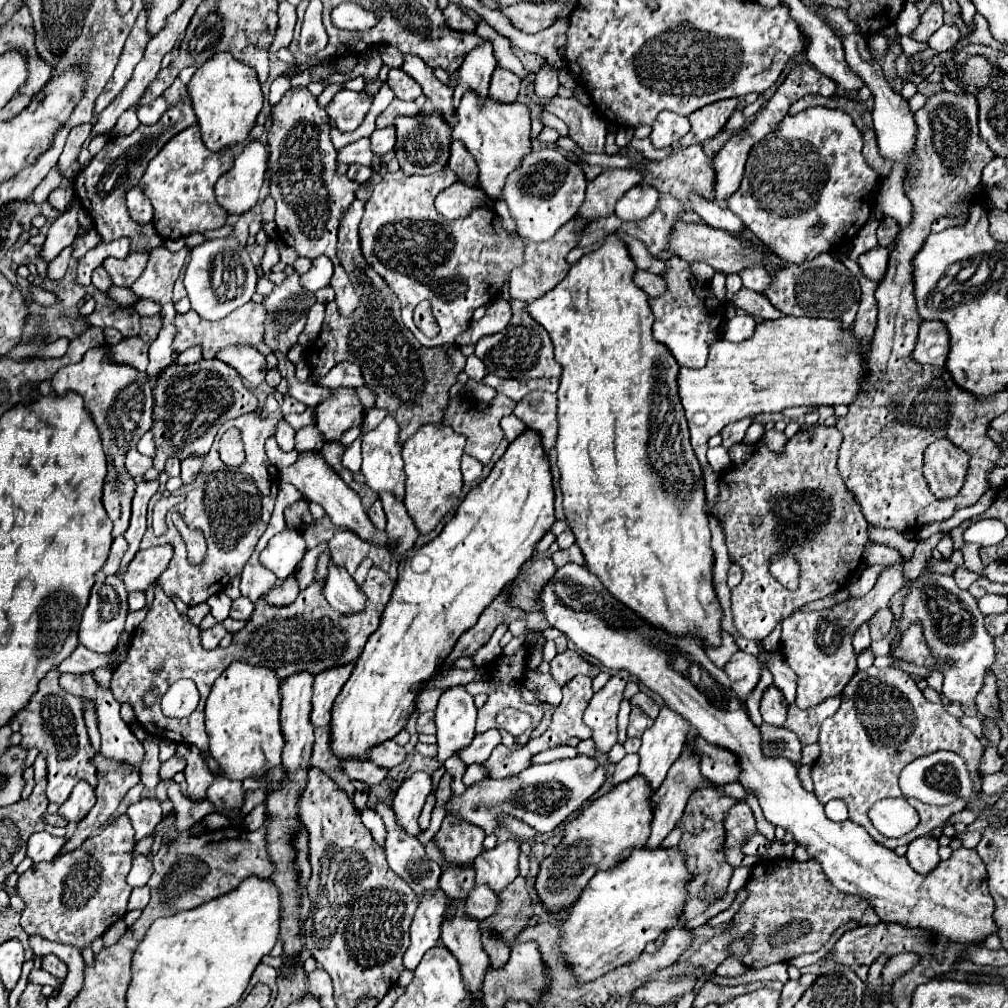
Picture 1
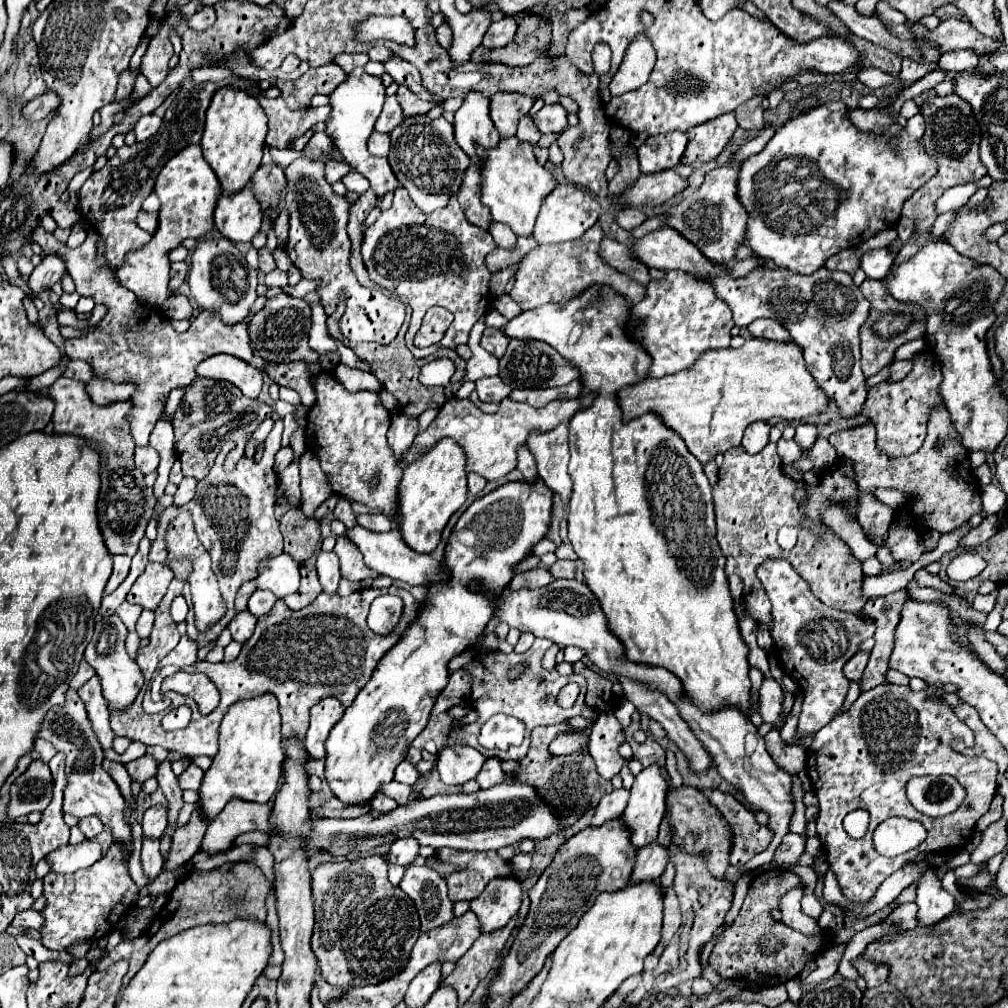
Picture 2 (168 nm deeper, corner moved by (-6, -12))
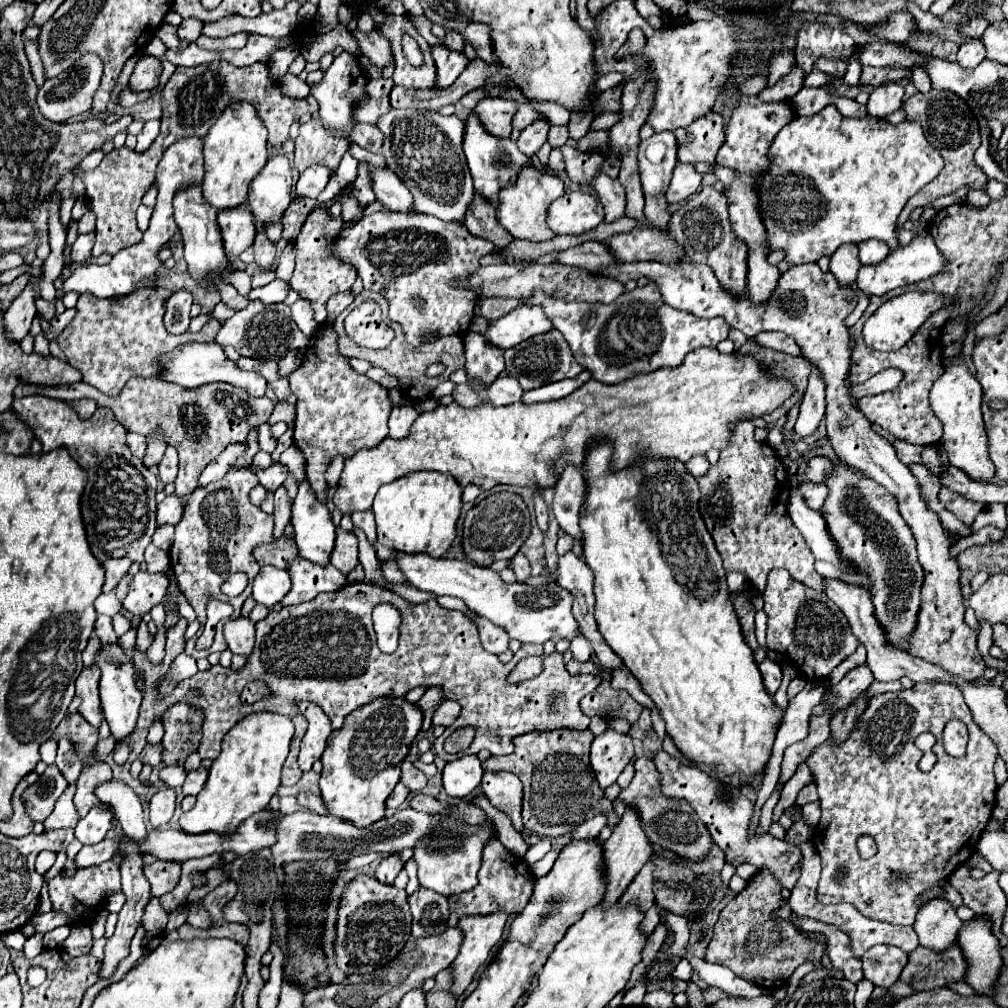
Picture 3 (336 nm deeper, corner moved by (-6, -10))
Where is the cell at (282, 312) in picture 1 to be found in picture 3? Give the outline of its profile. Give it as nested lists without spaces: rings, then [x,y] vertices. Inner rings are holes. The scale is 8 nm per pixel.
[[[250,301],[246,309],[236,311],[230,319],[226,319],[214,339],[218,345],[232,345],[242,357],[250,359],[272,359],[280,361],[290,349],[306,349],[308,337],[296,327],[290,317],[290,307],[284,303],[264,305],[260,301]]]

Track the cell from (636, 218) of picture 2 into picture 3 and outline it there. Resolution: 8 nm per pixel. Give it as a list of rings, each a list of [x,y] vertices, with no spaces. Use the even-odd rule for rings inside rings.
[[[600,173],[592,181],[592,187],[604,205],[606,211],[606,223],[612,223],[620,217],[624,217],[624,207],[626,207],[626,197],[624,197],[624,187],[616,183],[616,179],[610,179],[608,175]]]

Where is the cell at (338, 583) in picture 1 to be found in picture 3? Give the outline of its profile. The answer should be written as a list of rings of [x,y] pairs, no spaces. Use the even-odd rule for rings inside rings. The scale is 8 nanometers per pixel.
[[[306,479],[300,483],[296,501],[292,505],[292,525],[296,531],[300,557],[318,565],[328,565],[334,549],[336,527],[328,507],[316,501],[316,495]]]

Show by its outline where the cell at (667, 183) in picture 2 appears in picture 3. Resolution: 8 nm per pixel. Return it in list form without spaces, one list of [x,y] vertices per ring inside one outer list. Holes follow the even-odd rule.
[[[678,163],[674,167],[674,175],[672,175],[672,181],[666,193],[668,203],[676,205],[680,201],[686,201],[690,195],[694,195],[700,189],[700,181],[702,181],[702,175],[696,173],[694,165]]]

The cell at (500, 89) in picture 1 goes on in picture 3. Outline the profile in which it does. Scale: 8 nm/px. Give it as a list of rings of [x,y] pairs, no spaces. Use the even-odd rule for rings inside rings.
[[[490,97],[490,99],[482,99],[474,111],[480,119],[480,123],[484,123],[484,129],[492,135],[498,137],[510,137],[512,131],[512,115],[518,107],[518,101],[506,101],[500,97]]]

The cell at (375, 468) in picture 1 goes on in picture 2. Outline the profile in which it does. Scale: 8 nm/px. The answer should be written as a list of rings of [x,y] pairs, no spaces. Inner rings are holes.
[[[402,413],[392,415],[392,423],[390,423],[390,431],[388,431],[388,447],[392,449],[398,463],[400,463],[400,457],[404,457],[404,453],[408,453],[416,433],[418,433],[416,419],[410,419]]]

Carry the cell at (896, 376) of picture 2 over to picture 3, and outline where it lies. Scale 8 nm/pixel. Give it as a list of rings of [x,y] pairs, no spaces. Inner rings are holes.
[[[884,369],[884,371],[876,373],[874,377],[870,377],[866,383],[852,385],[850,387],[850,395],[854,399],[866,397],[866,395],[878,395],[878,393],[896,389],[900,381],[902,381],[902,371],[900,369]]]

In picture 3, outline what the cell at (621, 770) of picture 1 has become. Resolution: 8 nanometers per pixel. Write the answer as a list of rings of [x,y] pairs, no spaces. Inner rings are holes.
[[[596,815],[594,819],[576,827],[570,835],[572,835],[572,841],[580,841],[580,839],[588,841],[588,839],[596,839],[604,827],[606,827],[606,815]]]

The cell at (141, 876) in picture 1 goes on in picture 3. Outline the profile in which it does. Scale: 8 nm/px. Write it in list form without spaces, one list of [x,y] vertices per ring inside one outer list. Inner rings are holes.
[[[110,779],[108,783],[98,785],[96,797],[100,799],[100,803],[112,807],[112,811],[118,817],[126,835],[130,835],[132,839],[138,839],[138,841],[142,841],[146,837],[142,803],[124,781]]]

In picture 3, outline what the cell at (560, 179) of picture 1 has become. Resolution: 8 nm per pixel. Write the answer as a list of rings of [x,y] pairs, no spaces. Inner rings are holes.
[[[568,191],[550,205],[548,227],[558,235],[580,235],[604,221],[604,209],[596,197],[584,191]]]

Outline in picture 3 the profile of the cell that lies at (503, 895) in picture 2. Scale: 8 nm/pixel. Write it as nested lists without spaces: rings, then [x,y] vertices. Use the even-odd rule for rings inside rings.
[[[492,913],[480,917],[464,917],[458,927],[464,933],[464,943],[460,945],[458,957],[450,965],[452,973],[452,995],[460,997],[464,989],[472,983],[476,969],[486,961],[490,949],[500,941],[504,923],[508,921],[506,913]]]

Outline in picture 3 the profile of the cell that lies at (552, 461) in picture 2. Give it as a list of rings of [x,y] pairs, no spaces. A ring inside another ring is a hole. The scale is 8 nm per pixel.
[[[566,467],[554,487],[552,511],[560,523],[560,527],[574,539],[582,539],[580,517],[584,513],[584,475],[574,467]]]

